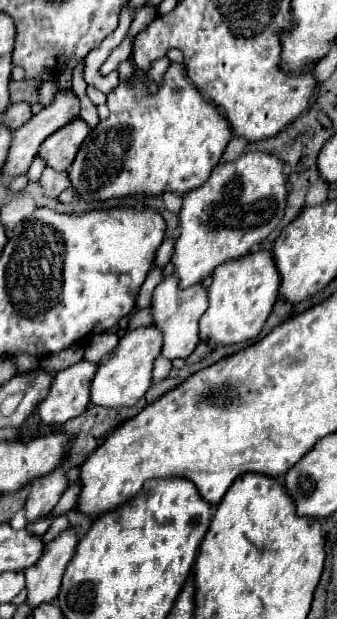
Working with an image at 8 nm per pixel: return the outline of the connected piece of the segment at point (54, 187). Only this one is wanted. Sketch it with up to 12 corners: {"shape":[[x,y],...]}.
{"shape":[[45,167],[41,185],[49,197],[59,197],[71,185],[67,171]]}

